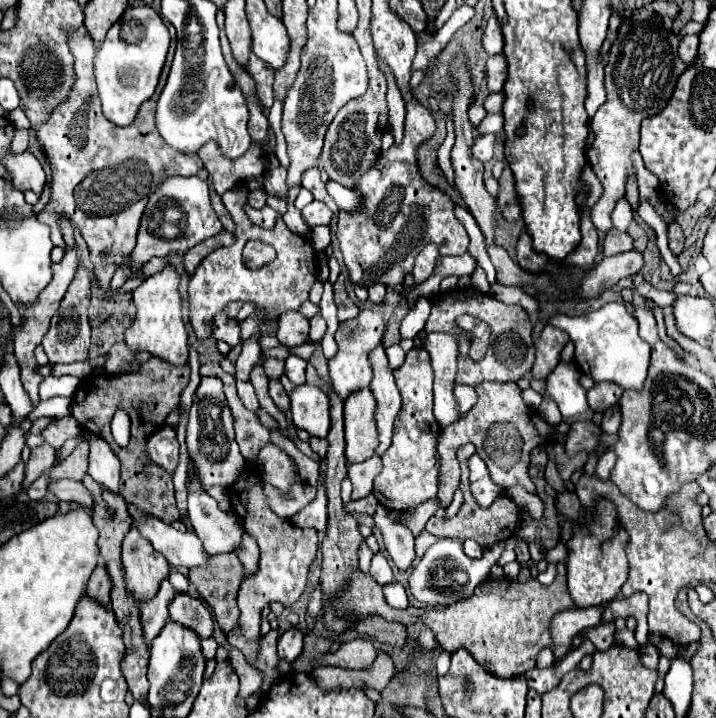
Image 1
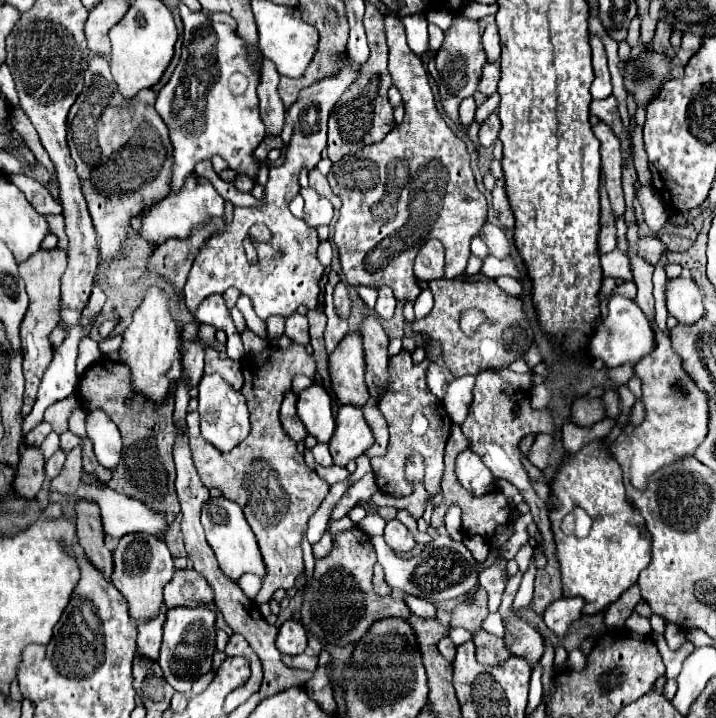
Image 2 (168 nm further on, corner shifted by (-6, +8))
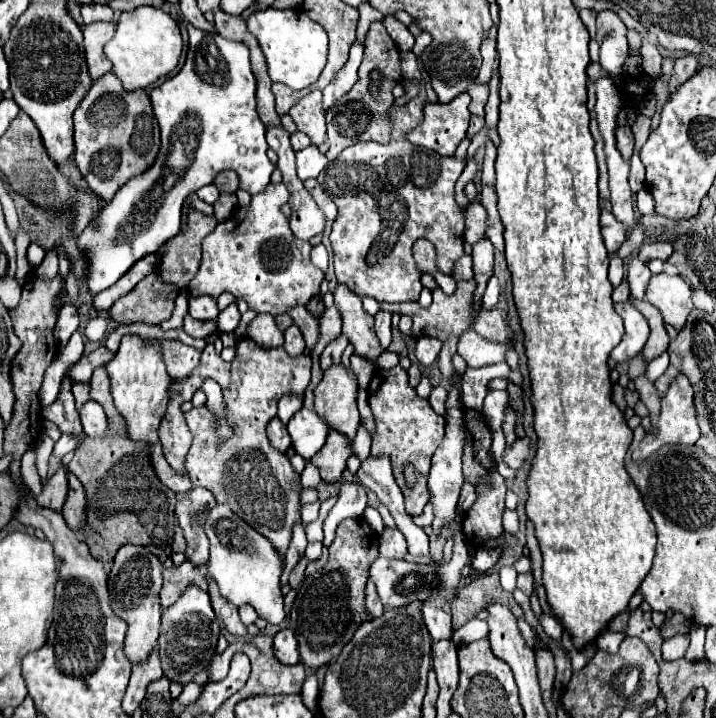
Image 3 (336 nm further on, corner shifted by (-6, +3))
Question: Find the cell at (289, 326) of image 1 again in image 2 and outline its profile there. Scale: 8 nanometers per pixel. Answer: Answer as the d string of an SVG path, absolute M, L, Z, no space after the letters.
M295 312L285 320L285 334L295 342L295 344L309 344L309 322L303 314Z

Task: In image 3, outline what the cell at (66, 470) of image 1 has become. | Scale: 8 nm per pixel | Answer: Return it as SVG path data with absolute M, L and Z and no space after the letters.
M61 467L49 481L43 483L43 491L37 497L37 503L43 505L45 509L61 511L65 497L67 497L67 475L65 475L65 467Z

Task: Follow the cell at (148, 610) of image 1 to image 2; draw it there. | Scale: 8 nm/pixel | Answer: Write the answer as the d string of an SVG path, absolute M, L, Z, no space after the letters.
M165 608L151 620L145 620L145 622L139 622L137 630L139 630L139 636L137 636L137 650L151 658L151 660L157 660L159 656L159 646L161 646L161 636L163 636L163 620L165 620Z

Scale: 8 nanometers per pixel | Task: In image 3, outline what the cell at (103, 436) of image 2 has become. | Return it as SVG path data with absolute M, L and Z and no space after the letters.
M87 401L81 409L81 423L83 423L83 431L87 435L93 435L93 437L101 437L105 431L107 431L107 417L105 417L105 411L103 407L97 403L97 401Z

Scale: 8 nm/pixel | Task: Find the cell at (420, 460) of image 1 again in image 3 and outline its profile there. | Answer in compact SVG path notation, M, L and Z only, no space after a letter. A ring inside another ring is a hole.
M393 367L389 371L377 369L371 383L369 383L369 405L375 415L375 431L373 431L373 455L389 455L393 463L393 473L397 479L397 485L401 487L405 495L405 509L409 515L421 515L423 507L429 501L427 491L427 475L431 467L431 457L435 449L439 447L443 435L445 435L445 419L437 415L427 399L421 399L415 389L407 381L407 371L403 367ZM413 465L415 469L415 485L409 487L405 481L405 467Z

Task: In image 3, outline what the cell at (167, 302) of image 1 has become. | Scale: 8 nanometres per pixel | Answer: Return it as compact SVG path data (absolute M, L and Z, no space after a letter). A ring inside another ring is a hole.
M125 335L117 355L105 365L105 369L109 373L115 407L127 425L127 437L131 437L133 441L147 441L151 445L151 465L155 465L155 473L163 485L167 485L175 493L189 491L191 489L189 477L175 473L175 469L167 463L161 451L159 437L157 437L159 423L167 411L167 403L169 403L167 389L171 383L171 377L167 375L167 369L163 365L157 341L143 341L141 337ZM145 343L149 343L149 347L145 347Z

